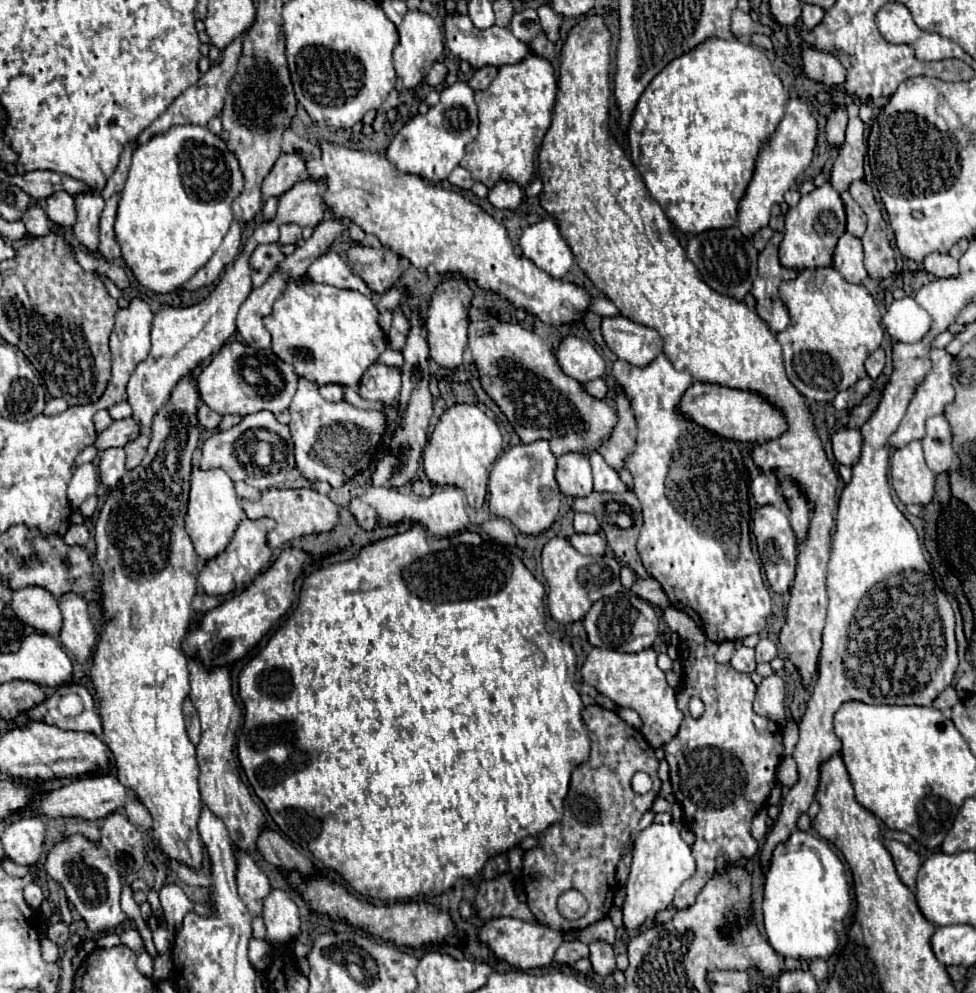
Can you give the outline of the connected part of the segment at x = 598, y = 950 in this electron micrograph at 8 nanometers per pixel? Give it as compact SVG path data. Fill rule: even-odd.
M593 941L589 943L589 961L593 963L593 971L599 975L609 975L615 971L615 953L613 947L605 941Z

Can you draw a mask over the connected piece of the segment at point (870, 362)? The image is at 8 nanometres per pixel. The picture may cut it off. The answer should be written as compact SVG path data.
M877 349L877 351L873 351L873 353L867 357L867 361L865 361L865 371L867 371L867 375L875 381L875 379L881 375L883 367L885 367L885 351L883 351L883 349Z

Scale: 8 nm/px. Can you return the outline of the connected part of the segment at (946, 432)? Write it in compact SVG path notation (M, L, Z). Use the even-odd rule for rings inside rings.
M935 415L927 419L927 435L923 437L923 451L927 467L933 473L949 471L953 463L953 449L951 449L951 427L945 415Z

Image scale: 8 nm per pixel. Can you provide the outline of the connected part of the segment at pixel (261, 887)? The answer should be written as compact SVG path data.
M235 849L235 859L237 859L239 897L247 905L251 915L259 915L263 895L267 895L267 891L271 889L269 881L267 881L267 875L259 869L259 865L245 851Z

